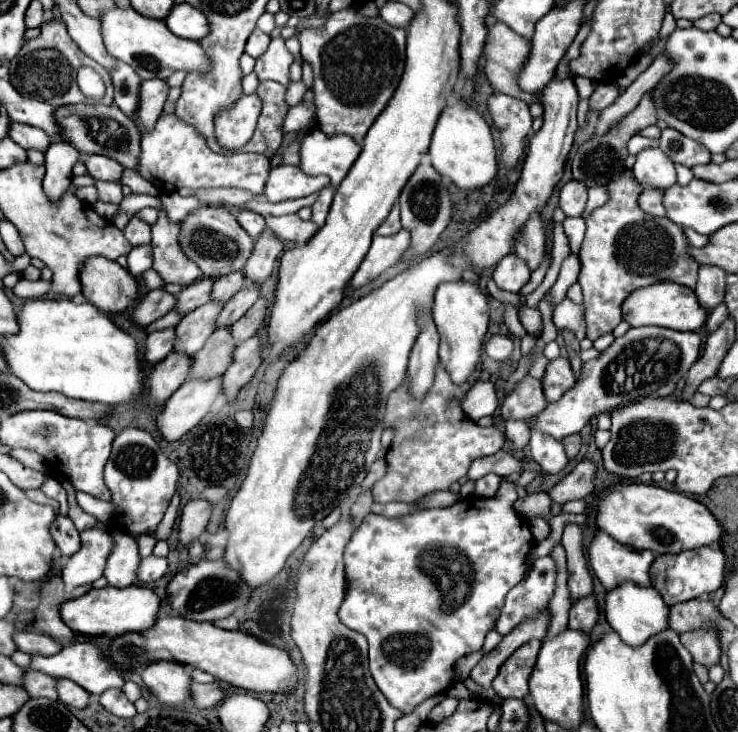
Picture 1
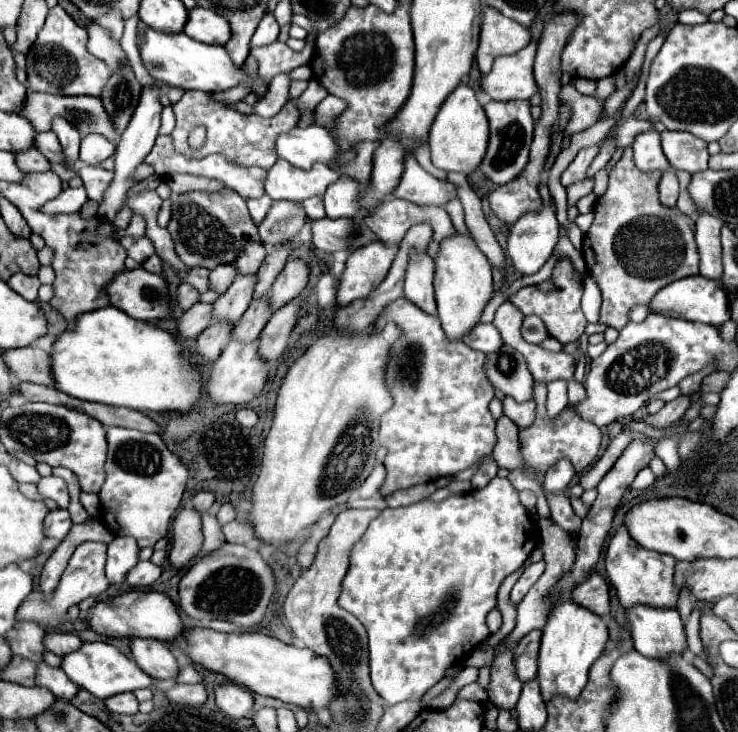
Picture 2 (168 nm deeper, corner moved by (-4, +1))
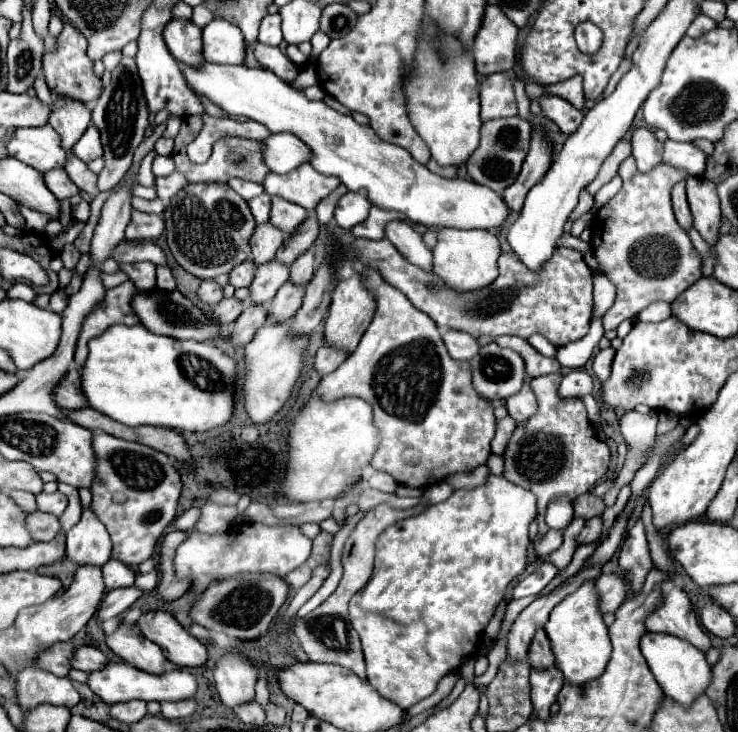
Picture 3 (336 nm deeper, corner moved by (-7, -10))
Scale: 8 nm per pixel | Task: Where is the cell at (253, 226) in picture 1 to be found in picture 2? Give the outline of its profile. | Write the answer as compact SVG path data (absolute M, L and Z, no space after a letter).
M263 194L261 198L255 198L255 200L247 200L247 206L249 206L249 212L253 216L253 222L255 224L261 224L261 220L265 218L267 210L271 208L271 198L267 194Z

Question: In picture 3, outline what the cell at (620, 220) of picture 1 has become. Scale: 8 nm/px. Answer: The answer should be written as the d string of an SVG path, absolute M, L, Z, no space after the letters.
M628 157L620 165L620 177L624 181L622 189L604 205L596 211L594 221L590 225L592 229L592 251L594 257L600 263L600 271L616 285L616 301L614 305L606 311L602 317L604 331L616 329L622 321L636 317L644 307L656 301L666 301L672 303L684 289L688 289L692 283L696 283L702 277L700 271L700 261L702 257L694 249L692 241L688 239L686 231L676 223L676 217L672 213L672 203L670 203L670 191L672 187L686 177L684 171L678 171L670 165L658 165L650 173L640 173L636 169L636 163L632 157Z

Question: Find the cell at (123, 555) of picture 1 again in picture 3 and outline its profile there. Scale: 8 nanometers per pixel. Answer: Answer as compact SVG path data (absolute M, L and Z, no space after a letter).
M110 559L102 567L102 573L104 573L104 585L108 591L118 589L118 587L130 587L134 585L134 577L136 577L136 573L128 565L114 559Z

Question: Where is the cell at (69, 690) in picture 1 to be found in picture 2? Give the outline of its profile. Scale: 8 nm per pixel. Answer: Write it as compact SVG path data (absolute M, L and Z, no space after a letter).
M41 662L37 666L37 686L41 688L47 688L51 690L57 698L65 698L65 700L71 700L75 694L77 694L77 686L67 678L67 674L61 670L61 668L53 668L53 666L47 666L45 662Z

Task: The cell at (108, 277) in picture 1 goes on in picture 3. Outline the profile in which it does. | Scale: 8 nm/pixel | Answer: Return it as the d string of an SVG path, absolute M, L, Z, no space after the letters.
M154 289L148 293L138 291L132 299L132 309L138 315L140 323L156 333L156 335L168 335L174 339L194 339L194 341L210 341L218 335L222 335L222 327L216 327L212 319L208 319L192 301L188 301L180 291L162 291Z

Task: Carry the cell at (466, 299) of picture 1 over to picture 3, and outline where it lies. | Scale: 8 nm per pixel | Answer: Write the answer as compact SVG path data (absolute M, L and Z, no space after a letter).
M442 229L438 233L438 243L434 247L434 273L446 283L446 287L460 293L470 293L488 287L498 277L498 257L500 243L492 233L482 229Z

